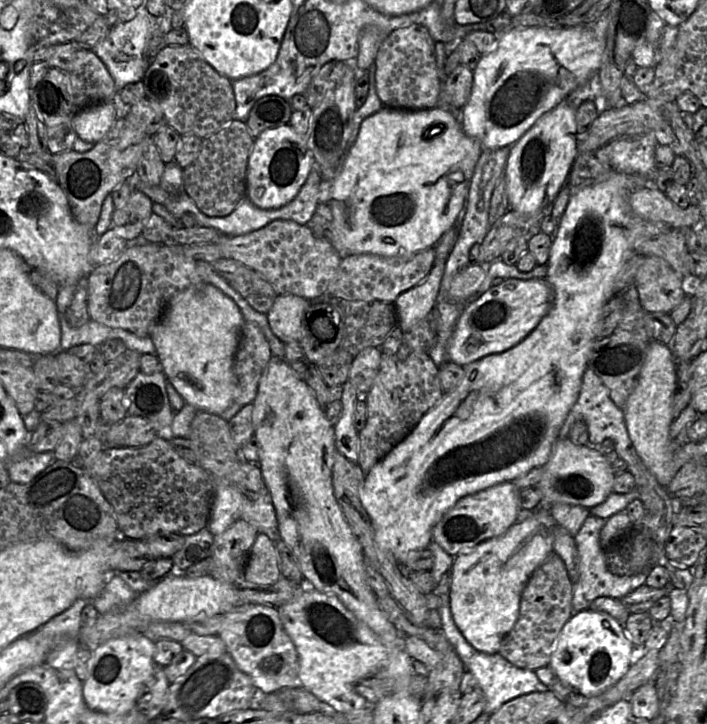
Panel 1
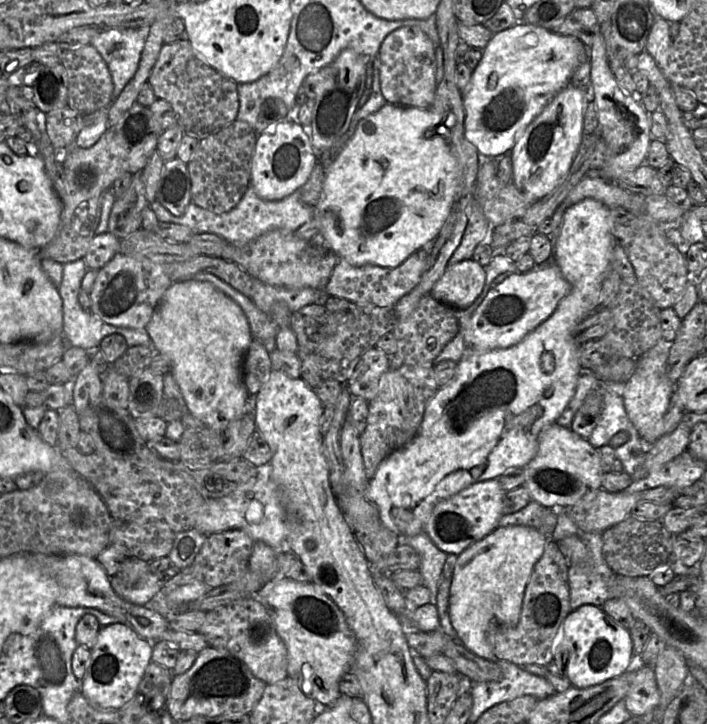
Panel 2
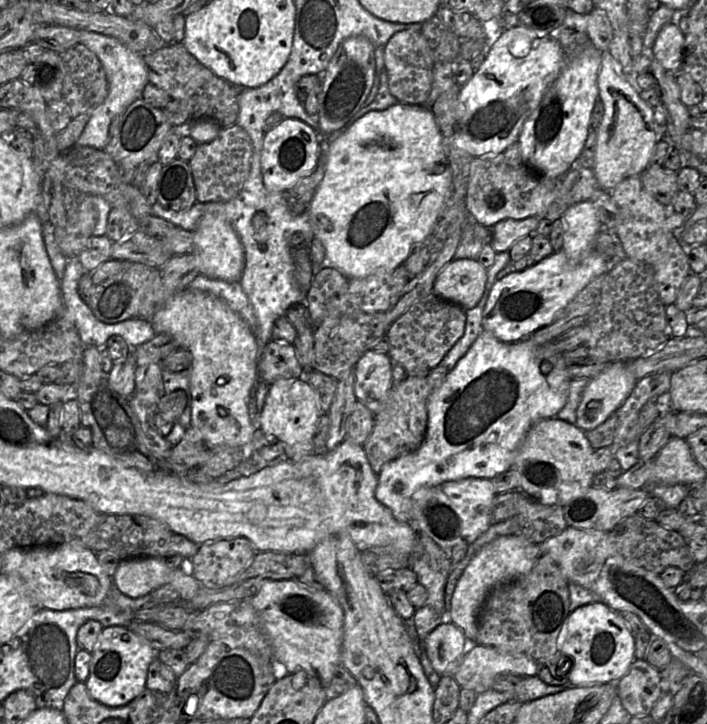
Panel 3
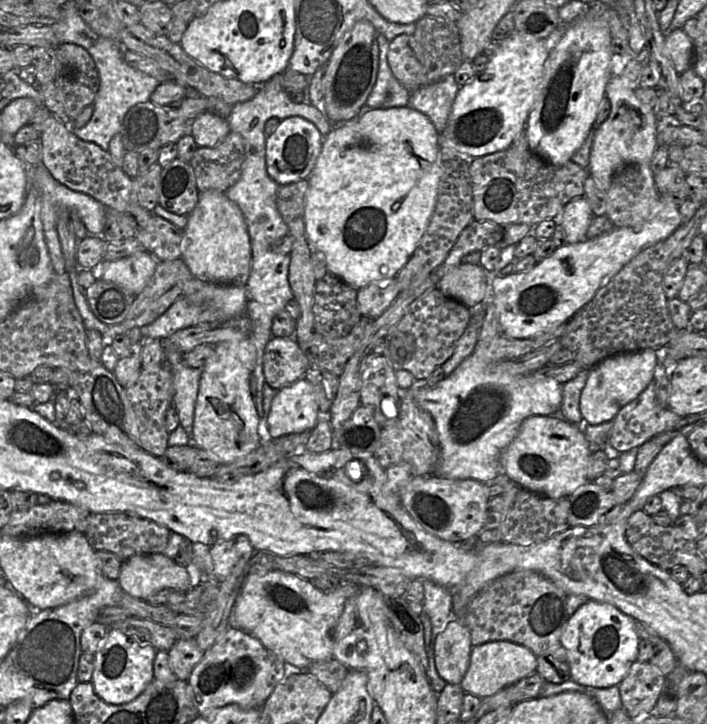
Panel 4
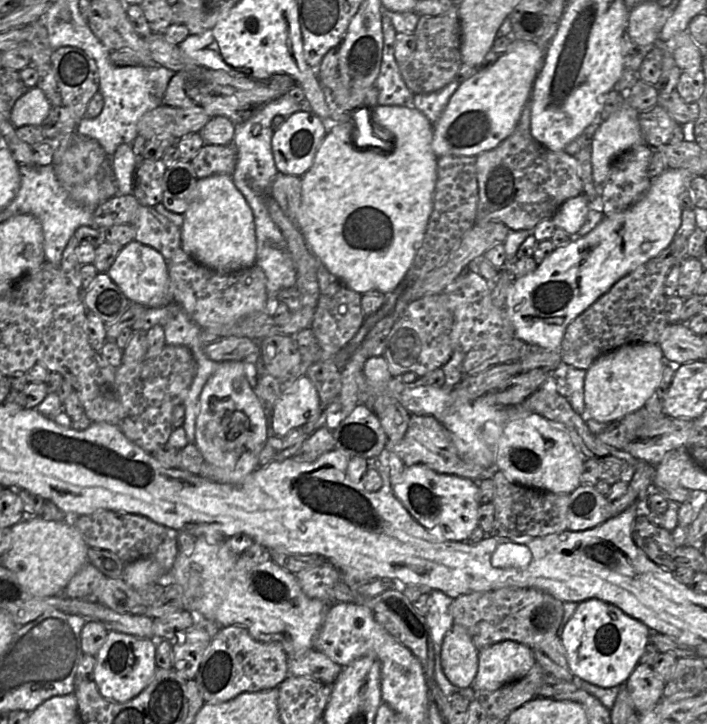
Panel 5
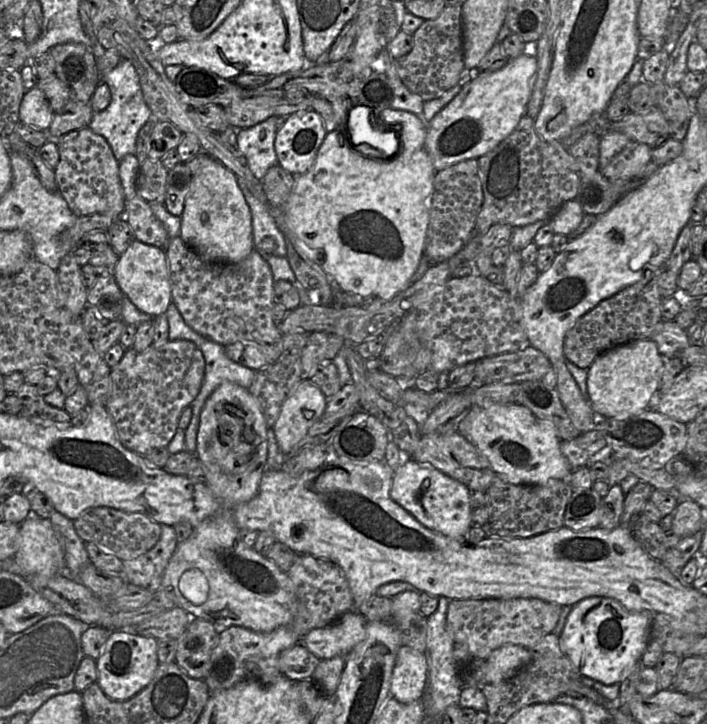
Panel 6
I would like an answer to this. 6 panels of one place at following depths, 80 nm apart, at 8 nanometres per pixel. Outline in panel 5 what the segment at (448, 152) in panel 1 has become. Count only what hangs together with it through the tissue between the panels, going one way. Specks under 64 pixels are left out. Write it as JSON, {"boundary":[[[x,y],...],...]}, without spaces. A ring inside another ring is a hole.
{"boundary":[[[376,106],[371,111],[372,122],[387,130],[393,140],[390,152],[382,153],[371,150],[362,150],[353,143],[353,123],[343,122],[335,125],[327,132],[320,148],[318,149],[311,168],[301,177],[301,199],[297,211],[297,227],[302,233],[310,251],[322,263],[331,275],[345,284],[351,290],[363,295],[370,291],[379,291],[386,295],[392,293],[403,281],[413,260],[419,250],[428,226],[433,209],[433,195],[437,180],[438,157],[433,151],[433,124],[415,107],[403,106]]]}

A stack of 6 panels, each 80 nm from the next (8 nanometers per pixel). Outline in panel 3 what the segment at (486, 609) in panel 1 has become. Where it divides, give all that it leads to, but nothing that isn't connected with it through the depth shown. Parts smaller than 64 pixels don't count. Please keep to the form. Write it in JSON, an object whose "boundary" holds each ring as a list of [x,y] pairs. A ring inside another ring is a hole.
{"boundary":[[[519,534],[499,536],[483,546],[463,571],[453,591],[449,621],[465,634],[469,645],[477,644],[478,619],[489,592],[498,584],[511,581],[529,573],[540,557],[539,544],[532,543]]]}

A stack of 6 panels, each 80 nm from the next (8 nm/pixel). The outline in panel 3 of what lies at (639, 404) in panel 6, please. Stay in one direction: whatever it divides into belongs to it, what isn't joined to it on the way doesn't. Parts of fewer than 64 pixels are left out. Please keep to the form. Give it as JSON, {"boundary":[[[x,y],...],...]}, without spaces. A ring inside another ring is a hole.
{"boundary":[[[613,362],[589,380],[576,411],[576,423],[587,432],[605,422],[622,406],[637,379],[627,362]]]}

